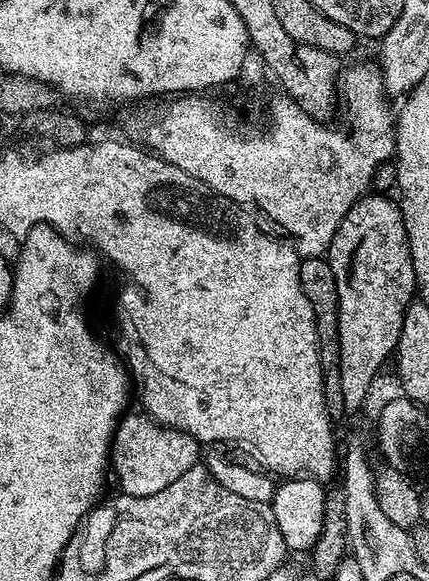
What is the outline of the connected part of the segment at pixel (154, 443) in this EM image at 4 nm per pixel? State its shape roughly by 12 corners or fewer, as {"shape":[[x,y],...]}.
{"shape":[[148,415],[117,425],[111,472],[126,496],[164,490],[202,445]]}

